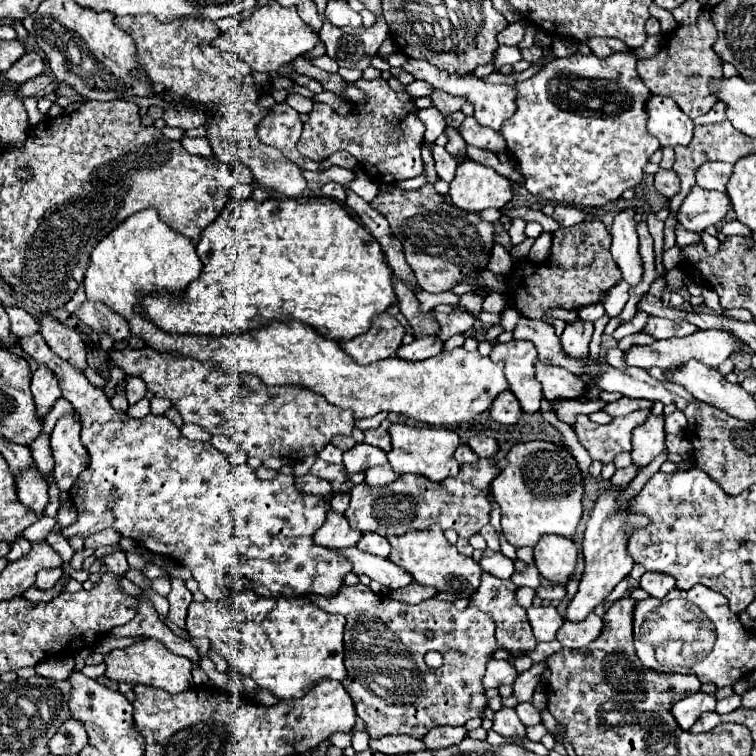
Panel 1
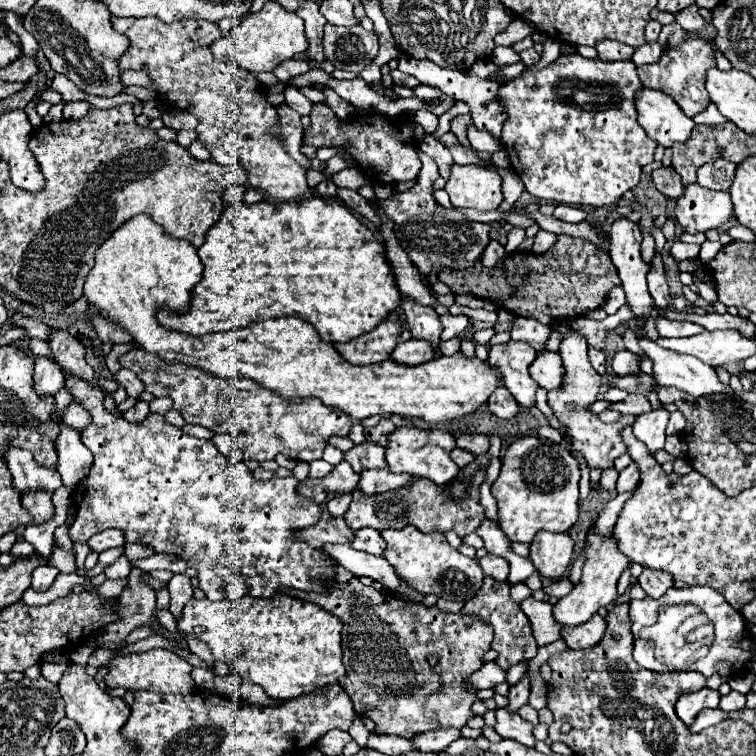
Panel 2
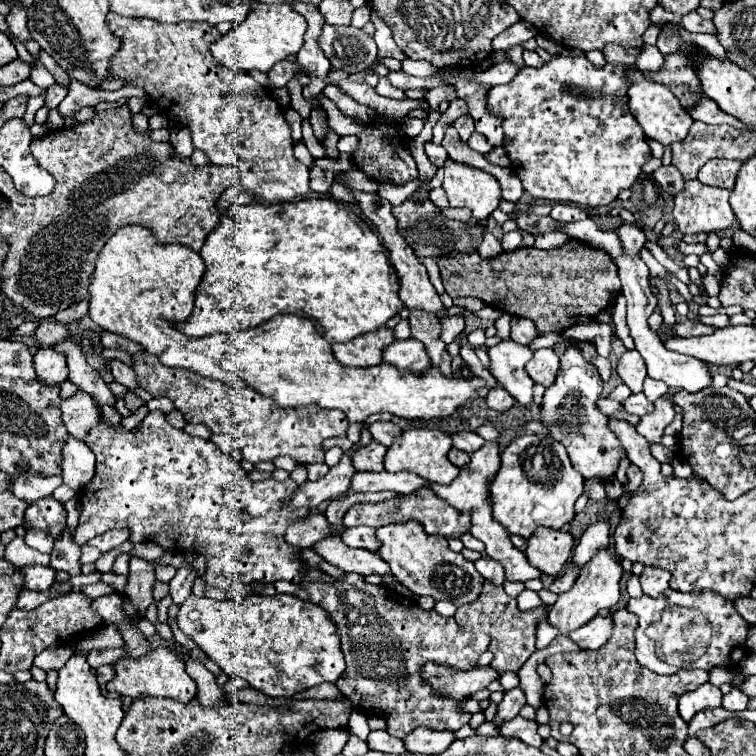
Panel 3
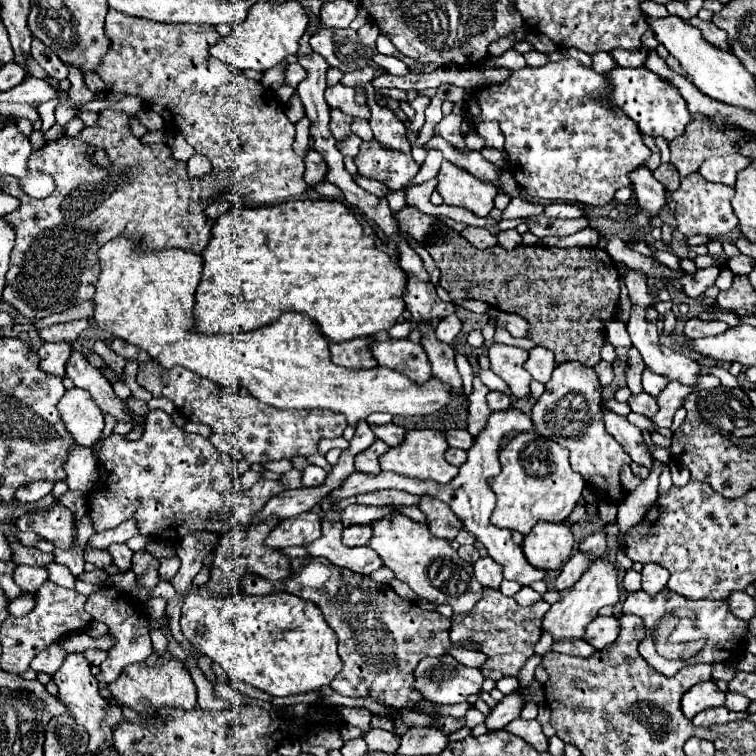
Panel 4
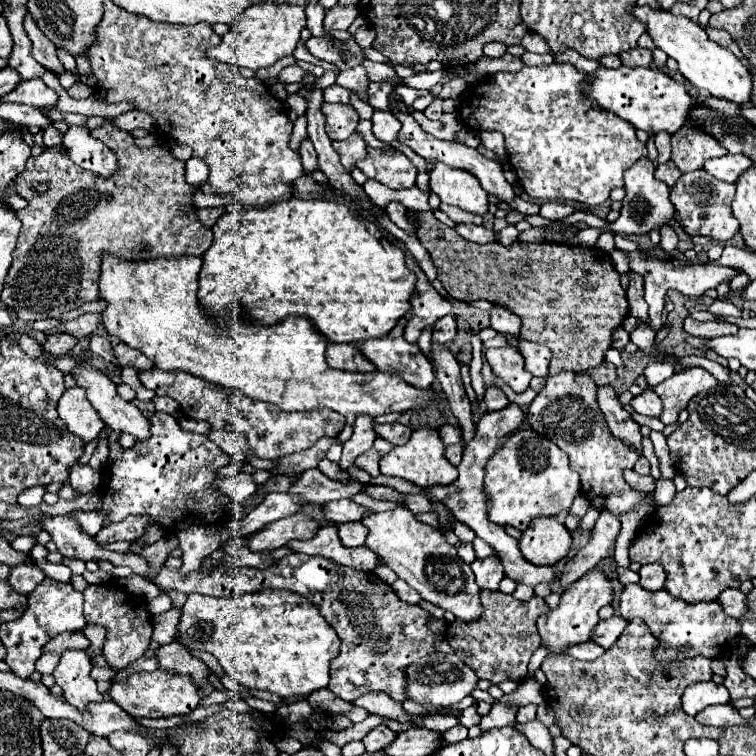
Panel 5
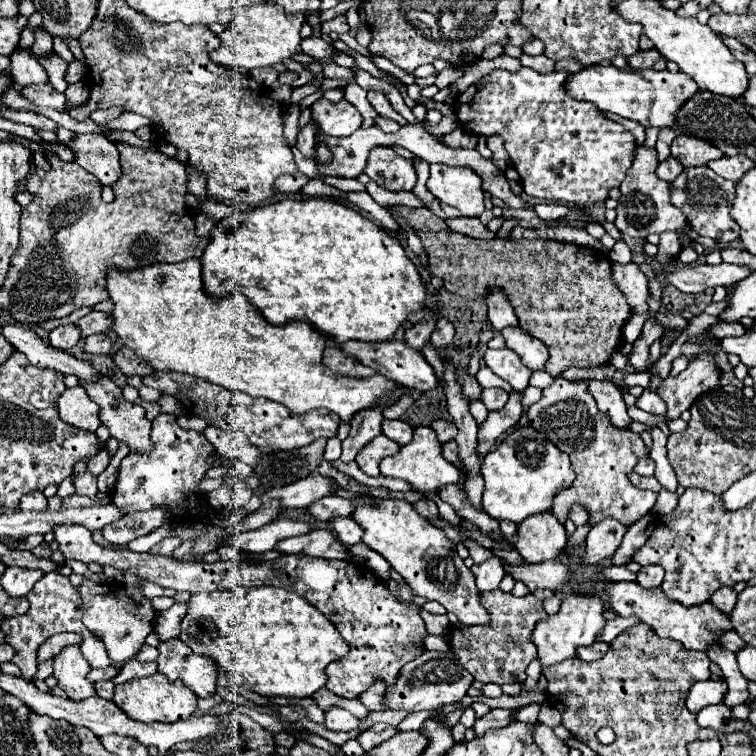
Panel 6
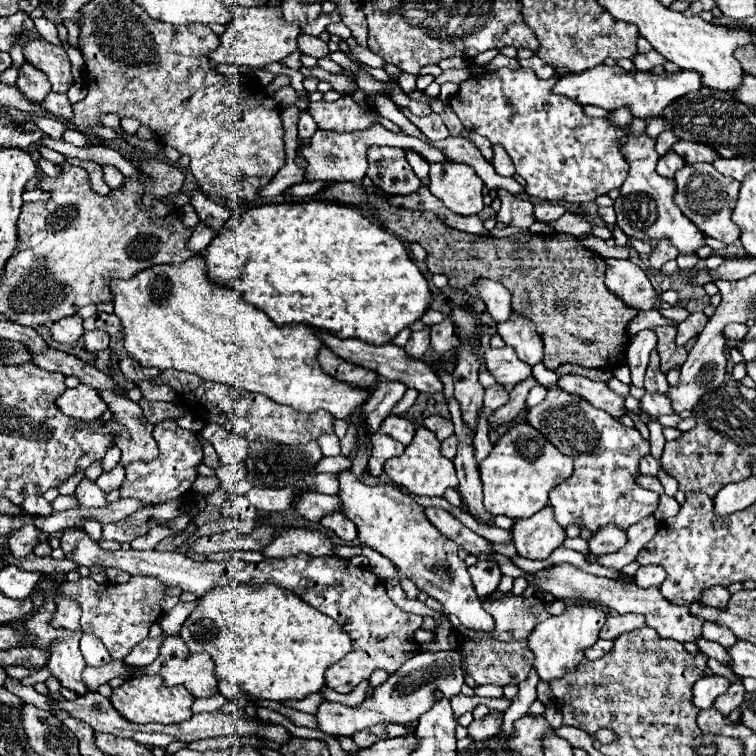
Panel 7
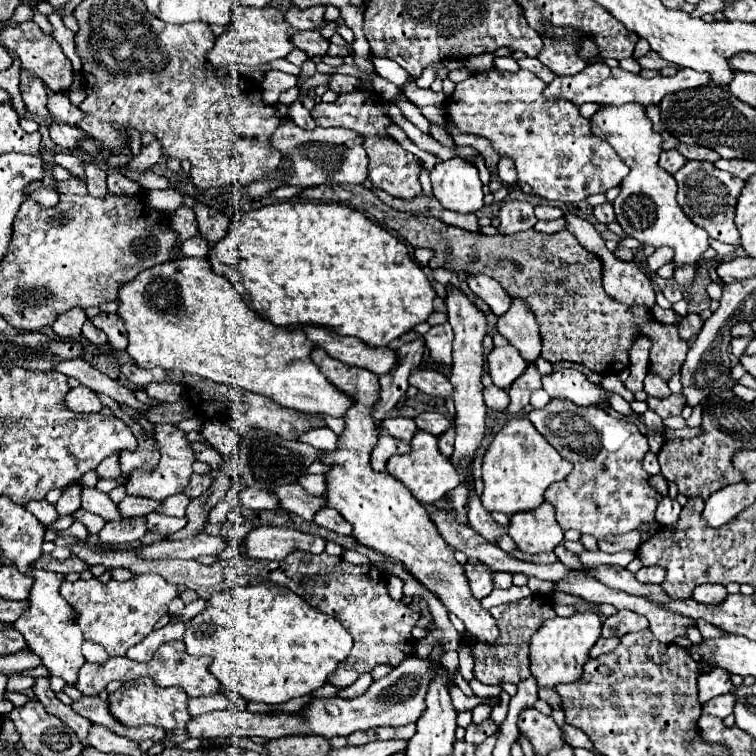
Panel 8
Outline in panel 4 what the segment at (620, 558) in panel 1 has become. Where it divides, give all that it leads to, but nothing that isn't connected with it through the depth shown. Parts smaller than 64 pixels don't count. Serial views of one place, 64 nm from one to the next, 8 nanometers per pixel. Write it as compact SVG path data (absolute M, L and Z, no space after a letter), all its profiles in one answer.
M598 558L592 562L592 566L584 572L584 576L572 588L566 588L564 592L560 592L560 602L552 604L550 612L544 614L542 630L548 632L556 642L564 638L584 638L586 626L592 620L596 620L598 610L602 606L616 604L618 598L620 598L620 590L618 590L618 574L614 564L610 564L604 558Z

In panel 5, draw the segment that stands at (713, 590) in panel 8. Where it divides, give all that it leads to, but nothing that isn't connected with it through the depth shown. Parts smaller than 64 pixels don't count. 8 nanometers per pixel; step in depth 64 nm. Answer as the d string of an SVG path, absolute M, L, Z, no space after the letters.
M726 588L720 596L718 596L718 600L716 600L720 606L722 606L722 610L728 614L728 616L732 616L732 618L740 618L742 614L744 614L744 610L746 610L746 596L740 592L740 590L734 590L734 588Z

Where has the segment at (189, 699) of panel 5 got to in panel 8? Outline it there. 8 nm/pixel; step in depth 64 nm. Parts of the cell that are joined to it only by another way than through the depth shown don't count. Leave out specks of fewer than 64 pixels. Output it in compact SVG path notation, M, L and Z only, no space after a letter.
M140 678L135 681L123 684L120 689L109 695L107 702L112 716L116 716L116 720L120 720L126 728L140 728L140 726L164 728L166 732L172 734L168 736L172 744L180 744L188 740L190 736L186 736L186 724L190 720L190 714L186 710L188 704L186 692L178 686L158 688L150 678Z

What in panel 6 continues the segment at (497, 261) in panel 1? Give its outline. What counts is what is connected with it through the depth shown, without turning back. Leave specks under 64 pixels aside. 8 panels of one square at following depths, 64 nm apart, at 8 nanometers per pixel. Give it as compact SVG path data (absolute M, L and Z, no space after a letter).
M460 216L460 218L446 218L446 224L448 224L450 230L466 234L470 238L494 238L496 236L478 218L464 218L464 216Z

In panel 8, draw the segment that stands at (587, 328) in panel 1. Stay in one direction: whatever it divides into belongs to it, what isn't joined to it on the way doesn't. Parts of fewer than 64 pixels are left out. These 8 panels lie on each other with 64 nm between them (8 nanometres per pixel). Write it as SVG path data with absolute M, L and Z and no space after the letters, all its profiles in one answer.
M550 400L542 410L528 414L536 430L574 464L568 478L550 484L544 492L546 502L556 508L562 530L578 530L596 540L620 536L642 524L656 522L656 506L662 494L650 486L650 474L642 468L642 458L650 450L648 438L634 424L624 424L596 406L580 408L566 400Z

